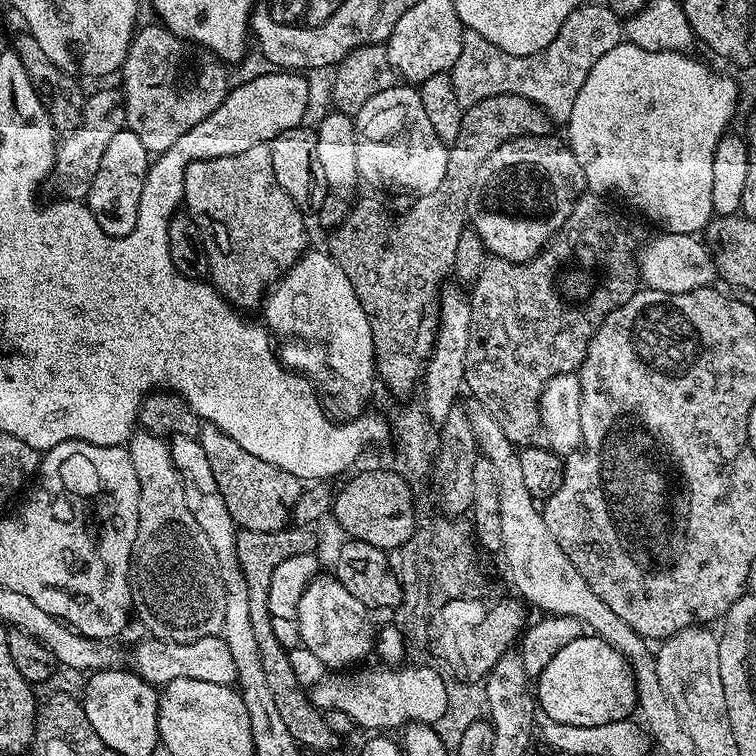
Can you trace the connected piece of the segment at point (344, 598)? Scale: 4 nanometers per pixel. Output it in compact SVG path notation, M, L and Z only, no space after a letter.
M317 575L316 579L306 586L296 607L295 623L300 631L300 644L308 648L316 657L322 658L325 669L344 670L349 666L359 665L363 661L360 659L367 652L373 651L374 627L372 628L372 620L368 617L371 616L369 609L365 608L362 602L358 602L358 598L354 598L354 594L350 594L350 590L346 590L346 586L342 586L342 582L338 582L335 575L324 575Z

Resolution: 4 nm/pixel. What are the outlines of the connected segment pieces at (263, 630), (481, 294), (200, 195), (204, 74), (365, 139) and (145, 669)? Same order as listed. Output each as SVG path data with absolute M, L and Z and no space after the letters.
M289 526L273 532L239 529L237 538L238 564L245 575L246 587L249 591L250 623L254 628L255 641L258 642L258 653L261 655L263 673L266 674L267 685L274 694L279 713L286 721L286 730L300 745L301 749L310 748L314 752L332 752L342 742L333 726L325 719L325 713L313 706L311 699L301 688L298 678L294 678L294 669L290 666L288 649L280 642L277 625L268 609L268 591L270 578L274 570L286 562L286 558L294 558L294 554L315 553L316 536L311 527Z
M585 191L584 195L579 196L574 202L574 210L570 210L570 218L566 218L560 233L534 259L527 260L525 264L510 262L497 256L485 259L482 274L478 274L475 284L471 287L471 339L468 342L468 353L464 363L464 383L467 391L470 390L476 395L475 403L479 407L485 408L493 416L494 422L498 422L498 426L502 426L502 434L506 434L506 438L510 438L510 442L521 449L548 447L546 426L542 426L542 418L540 417L540 399L546 382L550 382L550 378L554 378L563 372L576 372L586 358L588 344L592 340L592 335L598 330L598 326L602 326L602 322L614 309L625 304L638 291L638 285L640 284L638 253L642 247L642 239L640 240L639 234L636 233L635 226L608 200L611 199L595 192Z
M268 144L250 146L242 154L190 162L183 207L202 230L212 287L237 310L259 309L269 289L309 251L305 213L278 186Z
M148 22L133 35L124 59L122 91L124 122L150 154L174 146L186 130L198 126L230 91L225 61L208 48L199 48L174 35L159 22Z
M393 86L370 98L354 116L359 179L376 188L409 192L409 197L429 196L446 178L449 145L434 134L419 91L412 86Z
M220 634L198 638L194 642L144 638L132 652L132 664L136 675L153 686L163 686L178 678L194 678L198 682L218 682L229 686L237 683L233 655Z

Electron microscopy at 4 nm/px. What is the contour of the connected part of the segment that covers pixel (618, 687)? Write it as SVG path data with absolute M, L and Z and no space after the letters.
M583 634L563 646L550 659L540 676L534 680L534 695L541 713L549 721L571 726L601 726L610 722L629 719L637 711L636 683L628 660L614 646L610 646L601 636Z

